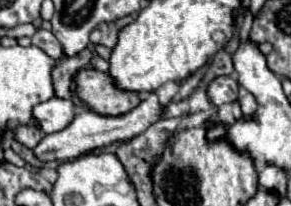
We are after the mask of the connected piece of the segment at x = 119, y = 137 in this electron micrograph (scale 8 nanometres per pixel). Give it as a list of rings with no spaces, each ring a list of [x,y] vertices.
[[[149,93],[149,97],[145,101],[141,101],[135,109],[131,109],[131,111],[127,111],[123,115],[117,115],[117,117],[99,115],[95,111],[83,111],[63,131],[45,135],[43,141],[33,149],[33,153],[41,161],[67,161],[67,159],[77,159],[79,155],[91,153],[91,151],[95,151],[99,147],[105,147],[105,145],[111,145],[115,141],[121,143],[121,141],[133,139],[135,135],[143,133],[149,125],[153,125],[161,117],[163,117],[163,105],[159,103],[157,93]]]

